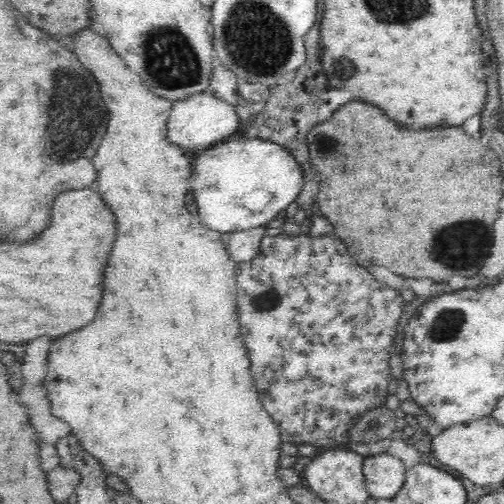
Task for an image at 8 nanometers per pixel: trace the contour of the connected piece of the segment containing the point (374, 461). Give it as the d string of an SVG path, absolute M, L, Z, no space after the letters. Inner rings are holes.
M387 452L367 456L364 460L366 486L374 499L393 499L406 480L406 472L402 460Z

